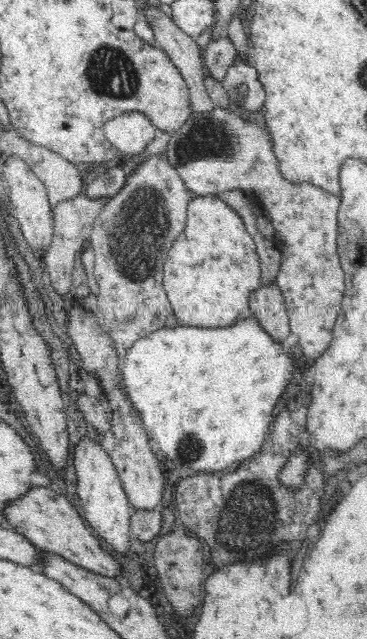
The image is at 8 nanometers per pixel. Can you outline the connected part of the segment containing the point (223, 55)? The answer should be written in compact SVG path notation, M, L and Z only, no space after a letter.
M228 36L210 42L202 56L206 75L220 83L226 77L227 71L238 61L236 50Z

